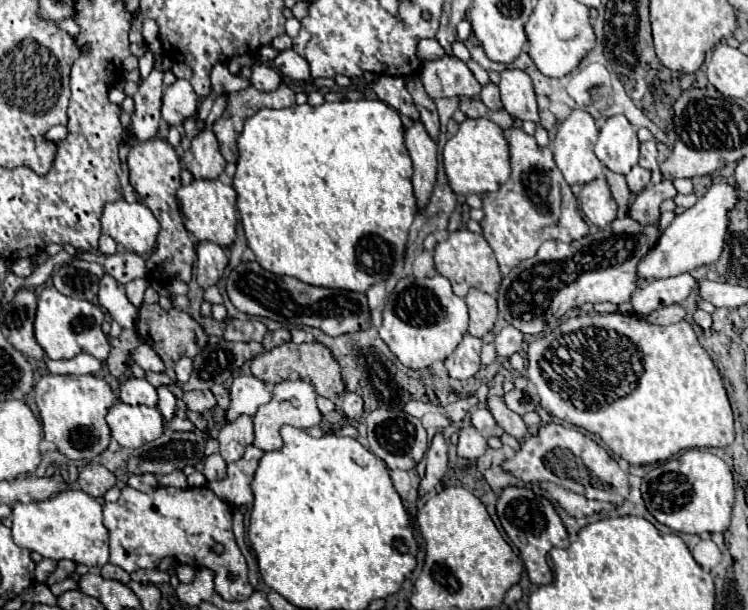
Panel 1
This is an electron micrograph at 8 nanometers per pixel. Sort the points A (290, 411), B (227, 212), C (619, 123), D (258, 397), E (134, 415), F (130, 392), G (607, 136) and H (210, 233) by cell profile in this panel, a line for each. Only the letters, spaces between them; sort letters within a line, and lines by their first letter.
A
B H
C G
D
E
F

